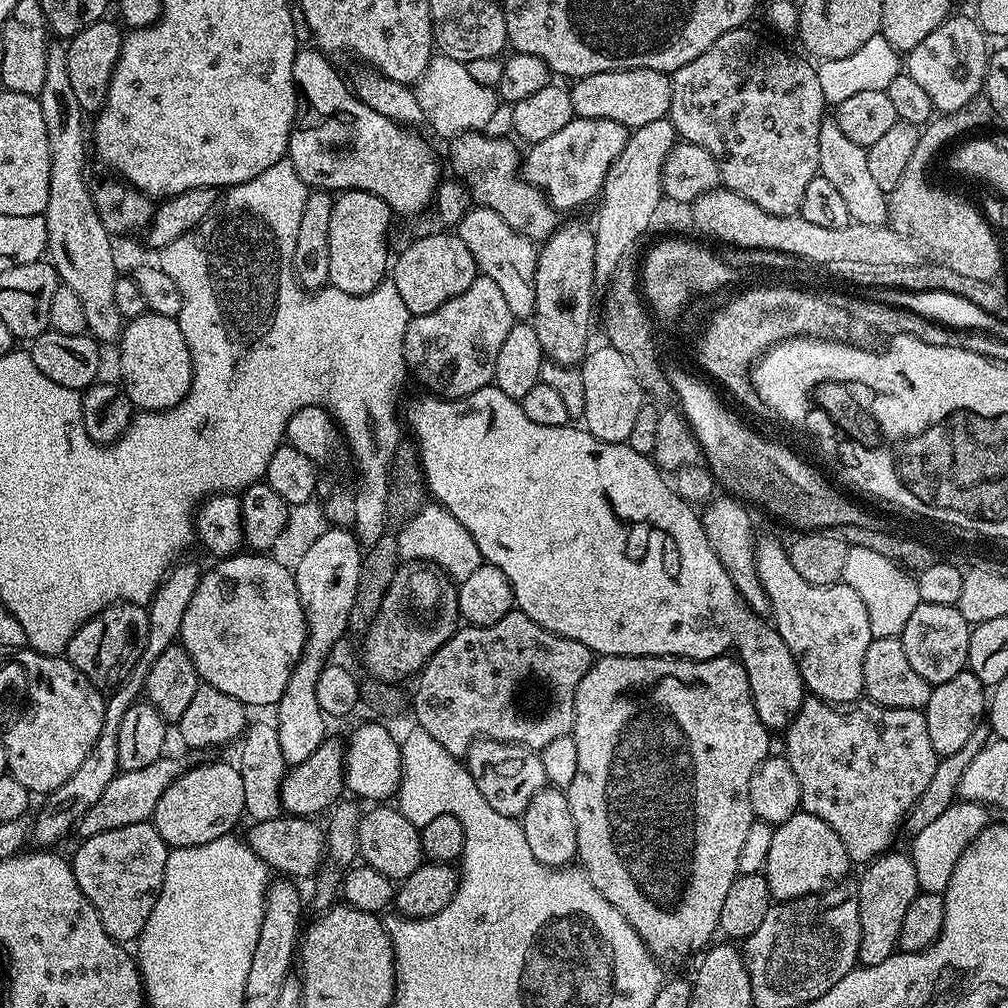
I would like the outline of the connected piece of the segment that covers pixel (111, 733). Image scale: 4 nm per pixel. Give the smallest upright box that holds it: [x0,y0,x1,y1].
[30,563,202,846]

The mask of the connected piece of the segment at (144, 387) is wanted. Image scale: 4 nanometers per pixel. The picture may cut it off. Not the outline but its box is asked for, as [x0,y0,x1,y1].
[118,311,192,412]

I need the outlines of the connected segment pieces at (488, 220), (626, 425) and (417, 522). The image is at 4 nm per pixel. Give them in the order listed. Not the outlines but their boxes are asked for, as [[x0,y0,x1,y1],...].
[[458,206,537,317],[579,346,646,444],[394,502,482,582]]

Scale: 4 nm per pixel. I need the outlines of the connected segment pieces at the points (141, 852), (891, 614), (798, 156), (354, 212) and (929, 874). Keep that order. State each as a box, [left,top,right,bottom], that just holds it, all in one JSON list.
[[70,822,170,942],[843,547,922,637],[667,26,826,216],[328,190,394,296],[910,802,990,894]]

